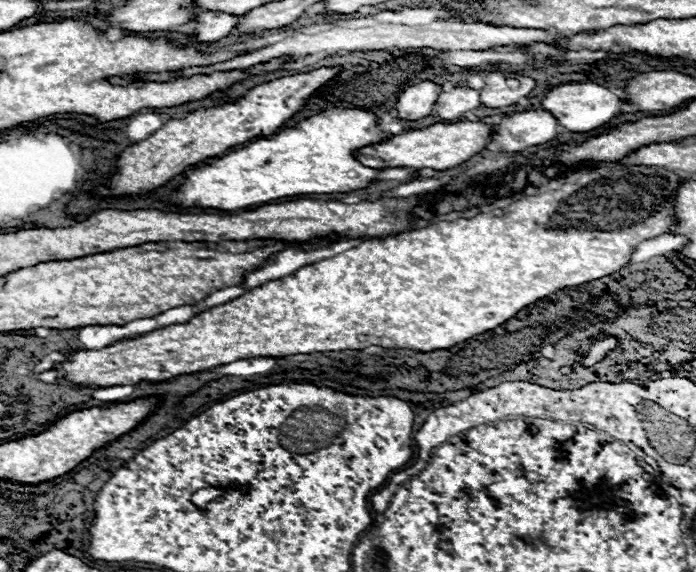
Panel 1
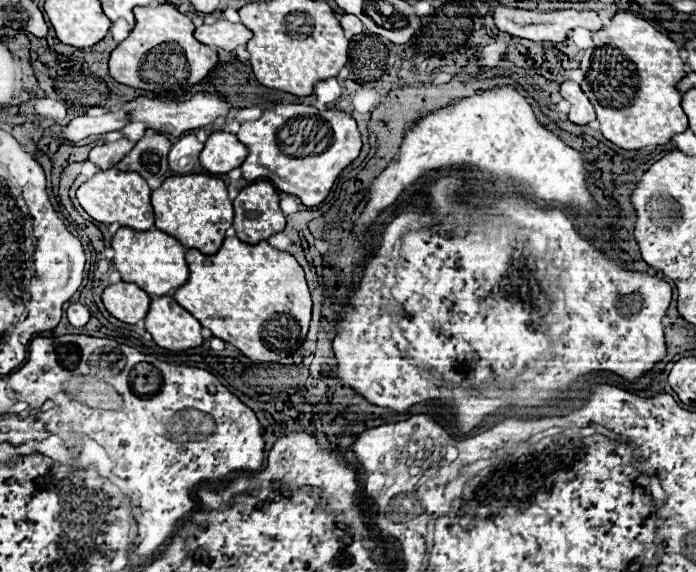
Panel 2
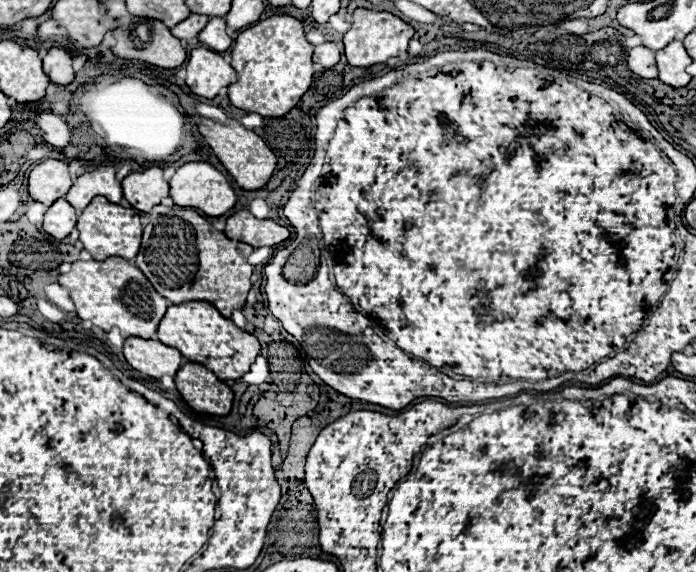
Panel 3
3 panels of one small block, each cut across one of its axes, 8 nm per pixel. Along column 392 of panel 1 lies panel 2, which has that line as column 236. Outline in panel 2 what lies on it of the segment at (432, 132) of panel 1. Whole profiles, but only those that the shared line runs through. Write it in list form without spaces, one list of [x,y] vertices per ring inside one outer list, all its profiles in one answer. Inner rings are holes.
[[[214,132],[204,144],[200,154],[200,164],[212,174],[226,174],[238,166],[248,156],[248,148],[230,132]]]

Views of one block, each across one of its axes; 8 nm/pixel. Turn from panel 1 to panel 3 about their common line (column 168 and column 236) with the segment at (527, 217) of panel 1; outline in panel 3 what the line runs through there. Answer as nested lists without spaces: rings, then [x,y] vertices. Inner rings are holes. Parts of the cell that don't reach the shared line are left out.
[[[184,302],[168,308],[158,326],[158,338],[162,344],[178,348],[184,358],[208,366],[220,380],[242,378],[256,356],[260,354],[260,342],[256,336],[238,328],[230,318],[224,318],[208,302]]]

